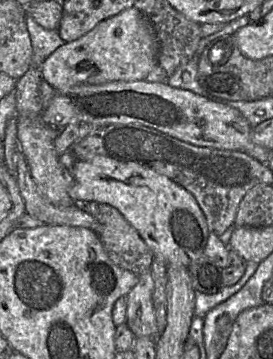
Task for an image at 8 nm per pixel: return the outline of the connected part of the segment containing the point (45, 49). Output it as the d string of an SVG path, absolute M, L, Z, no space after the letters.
M28 16L26 23L32 45L32 64L41 66L50 54L66 42L60 37L58 29L44 29Z

